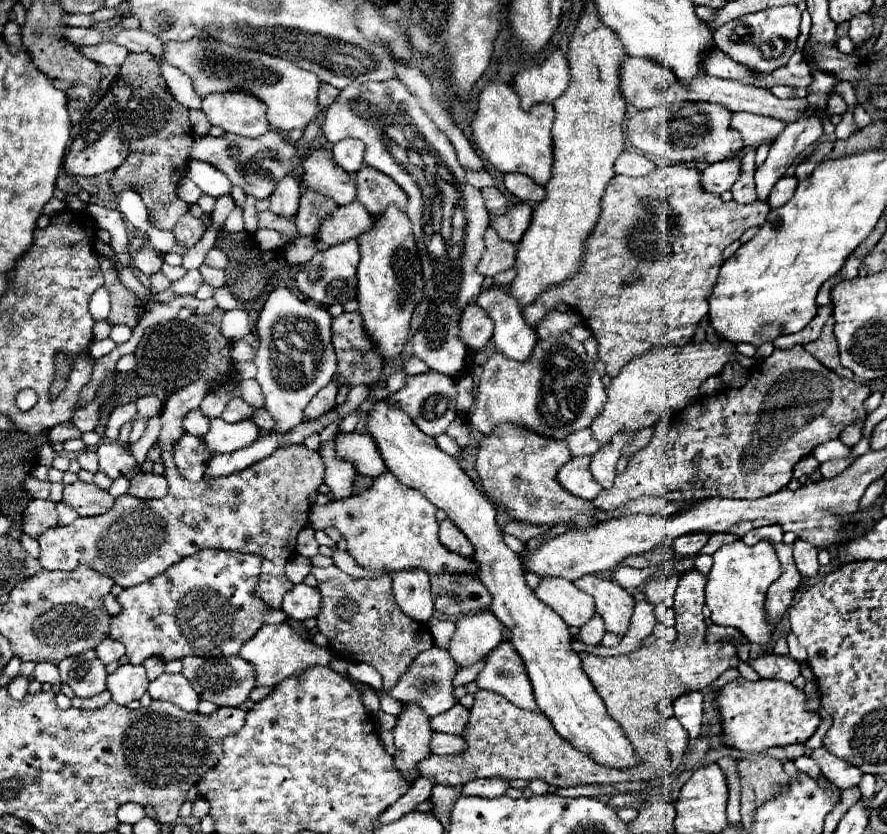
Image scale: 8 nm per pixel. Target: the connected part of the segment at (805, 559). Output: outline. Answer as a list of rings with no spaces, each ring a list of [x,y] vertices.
[[[800,539],[794,543],[794,561],[796,561],[796,567],[802,573],[802,577],[808,577],[808,579],[814,577],[820,569],[816,547],[806,541],[800,541]]]

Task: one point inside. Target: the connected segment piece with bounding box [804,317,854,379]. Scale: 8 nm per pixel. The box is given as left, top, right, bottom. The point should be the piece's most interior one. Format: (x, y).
(825, 349)

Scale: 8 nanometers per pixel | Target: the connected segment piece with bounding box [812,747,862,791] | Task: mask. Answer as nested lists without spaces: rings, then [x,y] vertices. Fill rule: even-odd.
[[[824,747],[812,751],[812,759],[822,767],[824,775],[832,783],[836,783],[836,787],[840,787],[842,791],[850,789],[850,787],[858,787],[862,781],[862,773],[854,765],[850,765],[844,759],[838,759],[836,755],[828,753]]]

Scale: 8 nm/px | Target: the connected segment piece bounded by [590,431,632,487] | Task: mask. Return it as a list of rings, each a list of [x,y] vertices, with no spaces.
[[[618,433],[612,441],[608,441],[606,445],[600,447],[600,451],[596,451],[592,455],[592,463],[590,463],[590,471],[594,475],[594,479],[602,485],[602,487],[612,487],[614,477],[616,477],[616,463],[620,459],[620,451],[622,447],[632,439],[632,433]]]

